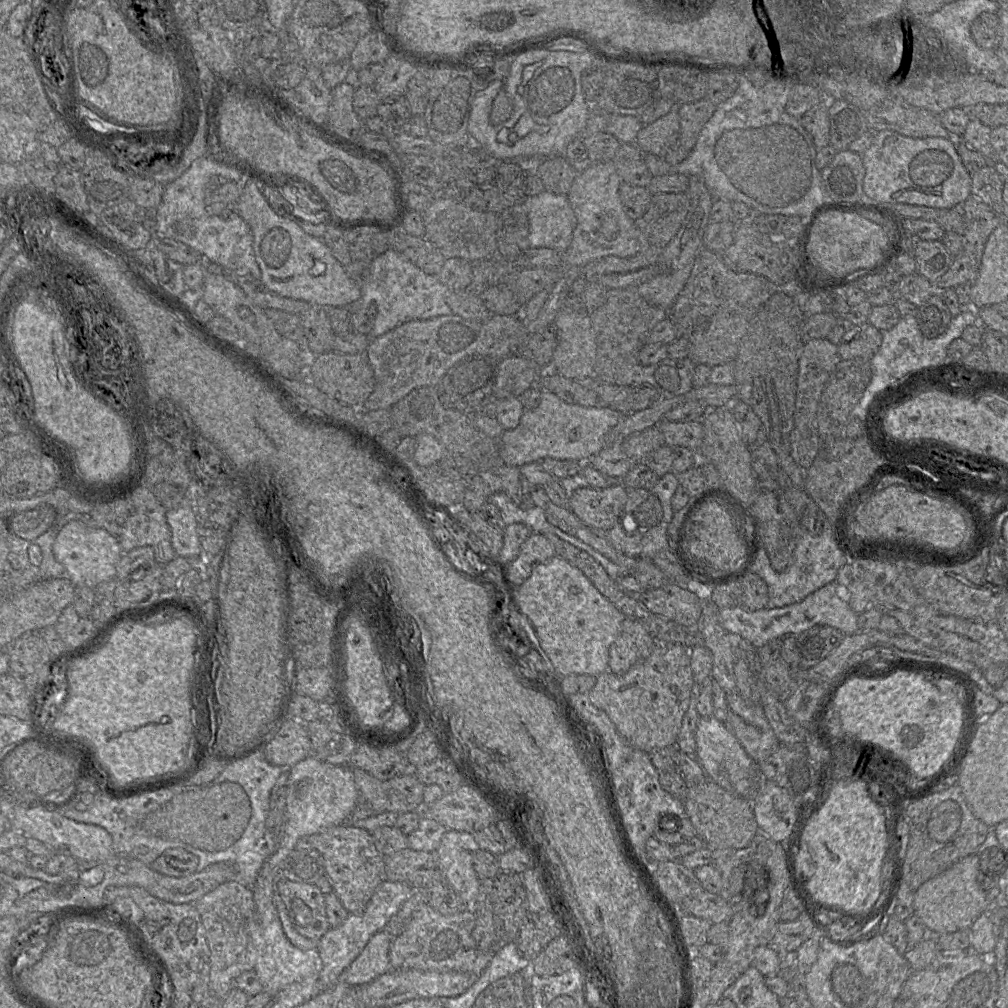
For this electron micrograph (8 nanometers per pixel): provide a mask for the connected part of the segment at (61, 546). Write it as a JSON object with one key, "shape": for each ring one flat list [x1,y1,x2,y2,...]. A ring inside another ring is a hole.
{"shape":[[72,520,56,536,53,547,55,559,63,565,66,577,74,586,96,587,99,583,116,579,116,567,123,555,118,538,103,528,91,528]]}

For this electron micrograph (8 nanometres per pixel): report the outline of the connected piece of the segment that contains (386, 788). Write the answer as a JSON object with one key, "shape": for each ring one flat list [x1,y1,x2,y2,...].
{"shape":[[352,768,354,781,358,790,356,805,346,823,352,824,370,816,383,812,394,812,397,814,418,811,423,807,424,784,415,774,402,774,391,779,382,781,372,776,361,768]]}

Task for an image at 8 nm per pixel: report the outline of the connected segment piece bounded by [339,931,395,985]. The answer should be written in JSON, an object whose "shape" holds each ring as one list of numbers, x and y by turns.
{"shape":[[386,931,374,934,362,952,342,971,339,982,362,985,392,971,389,950,394,938]]}

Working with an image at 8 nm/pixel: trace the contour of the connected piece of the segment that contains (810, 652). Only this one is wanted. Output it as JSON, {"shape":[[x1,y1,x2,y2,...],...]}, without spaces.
{"shape":[[816,625,796,636,800,669,817,665,840,645,844,637,842,631,828,625]]}

